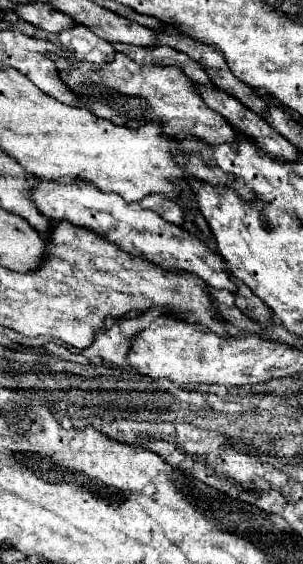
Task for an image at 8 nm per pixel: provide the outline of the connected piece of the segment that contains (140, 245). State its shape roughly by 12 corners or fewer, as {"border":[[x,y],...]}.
{"border":[[35,179],[39,211],[237,291],[197,235],[93,183]]}

